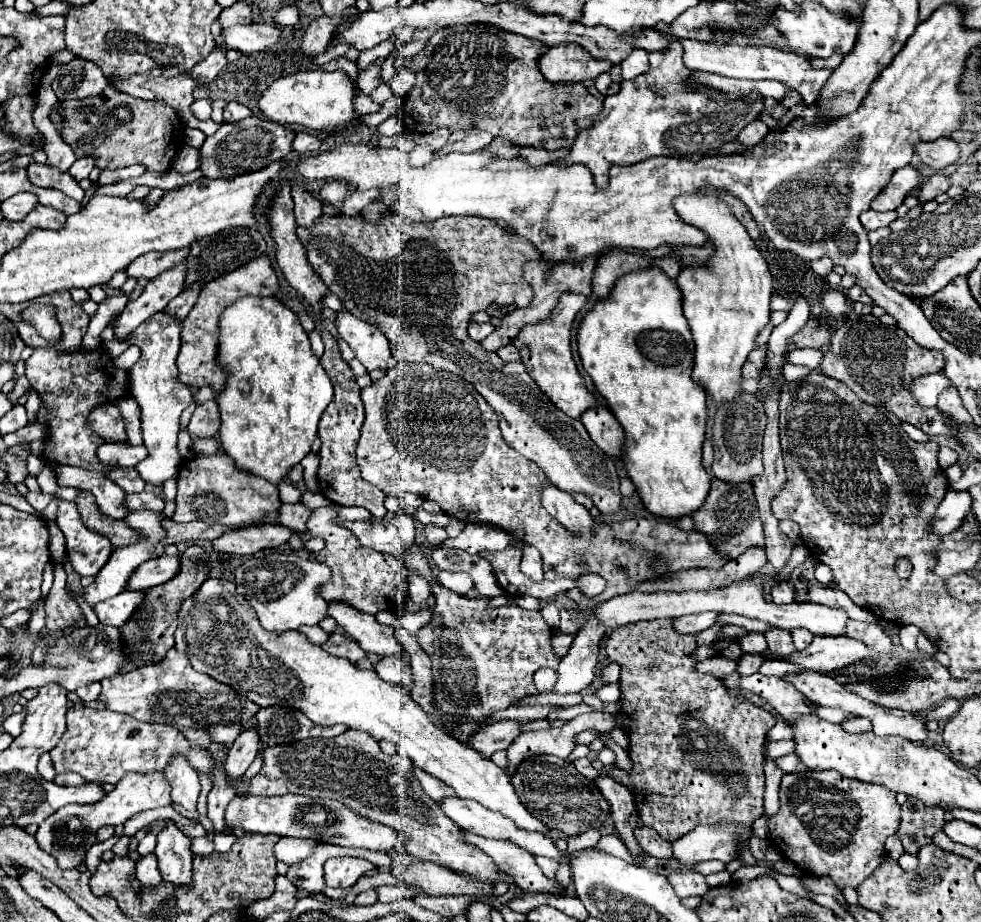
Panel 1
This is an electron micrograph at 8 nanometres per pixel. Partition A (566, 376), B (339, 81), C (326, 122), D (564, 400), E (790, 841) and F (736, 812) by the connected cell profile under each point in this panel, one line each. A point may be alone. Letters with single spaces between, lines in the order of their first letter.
A D
B C
E
F

